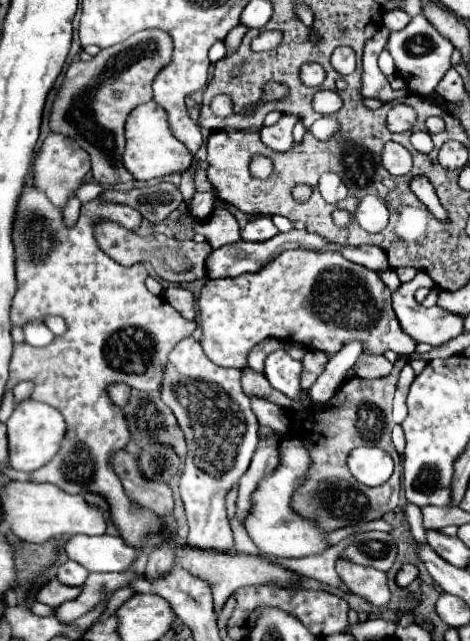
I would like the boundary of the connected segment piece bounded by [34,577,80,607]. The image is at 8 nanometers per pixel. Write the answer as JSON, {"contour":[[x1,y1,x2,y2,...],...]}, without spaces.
{"contour":[[52,577,48,583,44,583,44,585,36,591,34,599,40,601,40,603,44,603,44,605,54,607,54,605,60,605,62,601,74,599,78,593,80,593,80,587,68,587,68,585,62,585,56,577]]}

